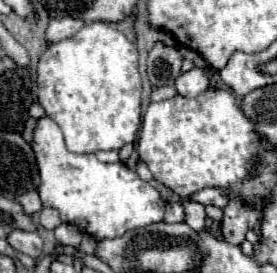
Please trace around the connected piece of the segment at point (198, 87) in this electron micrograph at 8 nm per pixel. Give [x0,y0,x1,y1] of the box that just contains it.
[176,67,210,97]

